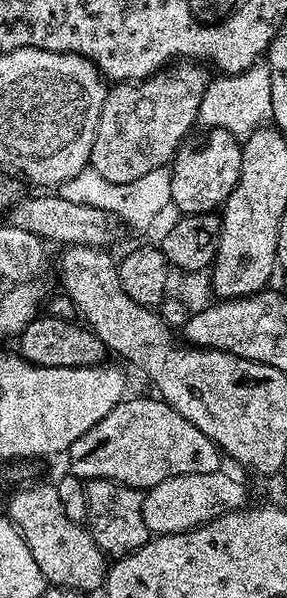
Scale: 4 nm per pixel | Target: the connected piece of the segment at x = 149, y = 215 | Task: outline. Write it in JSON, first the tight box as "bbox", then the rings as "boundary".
{"bbox":[59,167,172,229],"boundary":[[[90,167],[83,169],[73,179],[64,184],[59,195],[67,195],[67,200],[73,203],[81,203],[85,206],[93,206],[109,211],[118,216],[128,227],[143,229],[149,226],[166,208],[171,205],[172,179],[168,168],[161,167],[149,171],[148,174],[130,183],[112,183],[97,174]]]}

